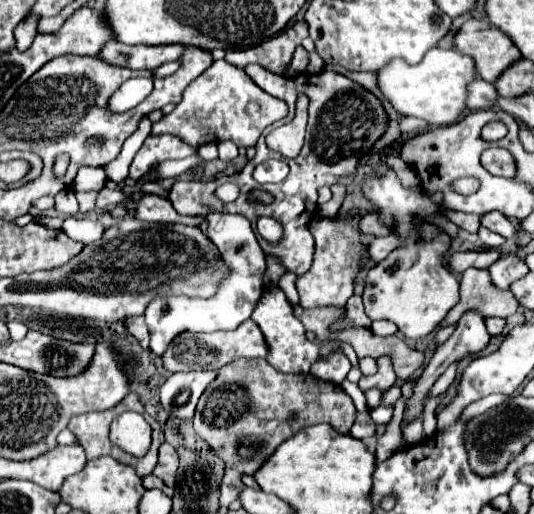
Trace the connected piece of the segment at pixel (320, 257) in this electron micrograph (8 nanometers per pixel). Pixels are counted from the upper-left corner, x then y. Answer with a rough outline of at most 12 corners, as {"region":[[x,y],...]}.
{"region":[[359,218],[309,226],[313,264],[297,278],[303,308],[345,306],[369,238]]}

